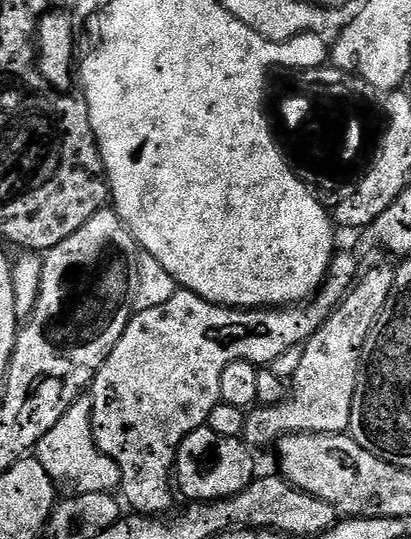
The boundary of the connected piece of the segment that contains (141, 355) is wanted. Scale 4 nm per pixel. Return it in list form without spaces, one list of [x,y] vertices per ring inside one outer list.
[[[340,250],[333,255],[332,264],[328,268],[327,276],[324,277],[324,283],[320,285],[319,292],[311,300],[303,304],[293,304],[283,308],[223,308],[220,304],[212,304],[208,300],[204,300],[198,294],[178,290],[172,298],[167,299],[162,305],[151,306],[148,310],[142,310],[133,315],[132,321],[128,323],[126,330],[122,334],[122,338],[118,338],[114,350],[110,350],[110,358],[106,358],[102,370],[96,372],[96,377],[92,379],[90,385],[93,440],[96,443],[97,449],[102,454],[108,455],[118,464],[118,470],[121,471],[119,491],[121,493],[124,492],[124,496],[122,495],[123,503],[127,507],[129,504],[132,507],[131,511],[133,513],[149,518],[160,518],[169,511],[167,508],[172,504],[172,488],[174,492],[172,479],[174,476],[176,452],[180,449],[180,444],[191,432],[207,425],[214,406],[221,403],[220,387],[222,386],[222,370],[226,370],[226,366],[230,362],[238,362],[239,360],[245,360],[257,366],[271,366],[281,354],[286,354],[286,350],[294,350],[295,348],[301,347],[327,322],[332,311],[343,302],[345,292],[352,287],[357,276],[358,271],[356,272],[355,258],[350,253]]]

